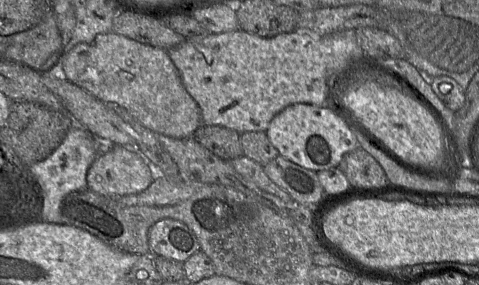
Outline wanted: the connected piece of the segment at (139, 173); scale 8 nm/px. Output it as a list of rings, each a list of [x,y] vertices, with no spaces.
[[[119,144],[100,153],[87,172],[88,188],[110,196],[137,194],[152,182],[151,171],[141,154]]]

